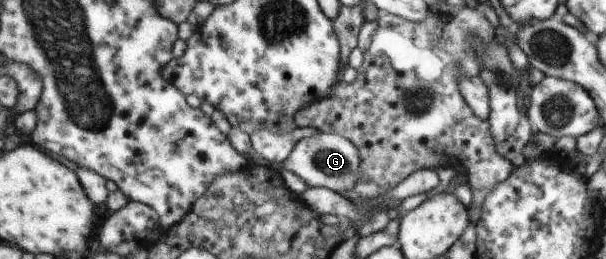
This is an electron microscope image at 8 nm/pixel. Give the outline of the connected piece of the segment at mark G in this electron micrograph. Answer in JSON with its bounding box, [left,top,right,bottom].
[283,132,362,195]

